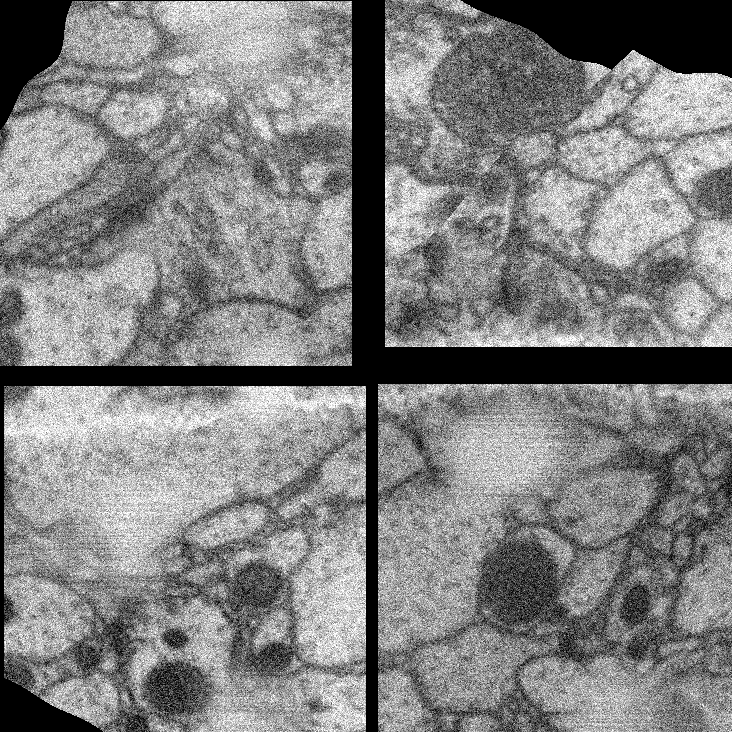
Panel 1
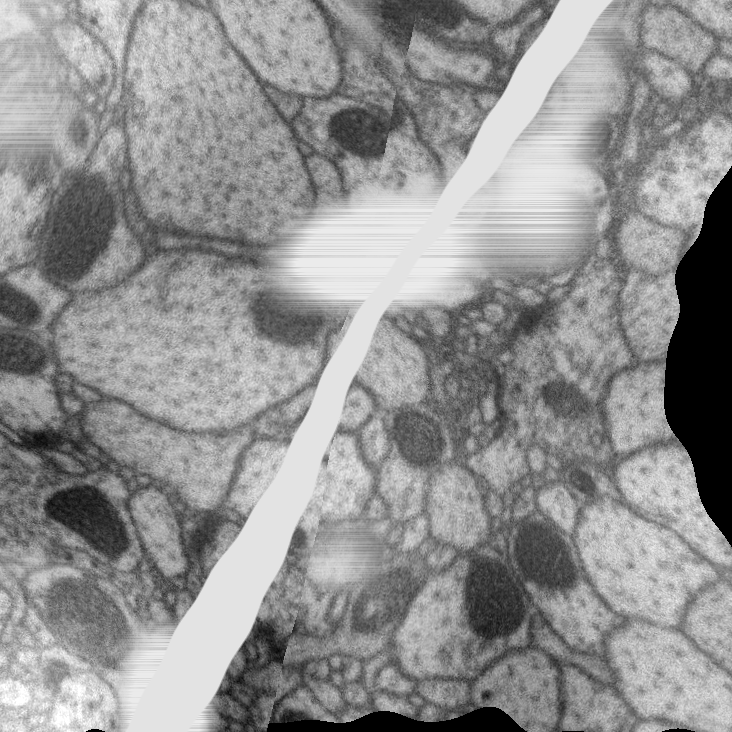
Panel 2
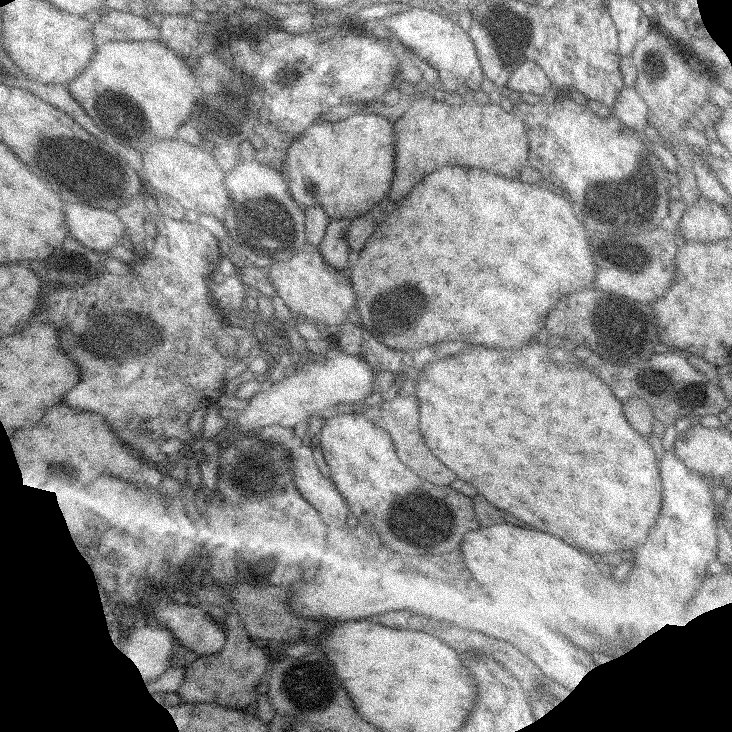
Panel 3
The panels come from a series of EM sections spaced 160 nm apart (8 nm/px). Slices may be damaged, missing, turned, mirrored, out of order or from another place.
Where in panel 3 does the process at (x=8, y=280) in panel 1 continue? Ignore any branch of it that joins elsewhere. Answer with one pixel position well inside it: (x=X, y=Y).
(x=534, y=571)

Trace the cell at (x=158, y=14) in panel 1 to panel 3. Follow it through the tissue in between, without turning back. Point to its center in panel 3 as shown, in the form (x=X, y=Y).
(x=197, y=730)

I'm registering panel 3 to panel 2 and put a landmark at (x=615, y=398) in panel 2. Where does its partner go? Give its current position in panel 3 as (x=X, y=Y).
(x=88, y=359)

